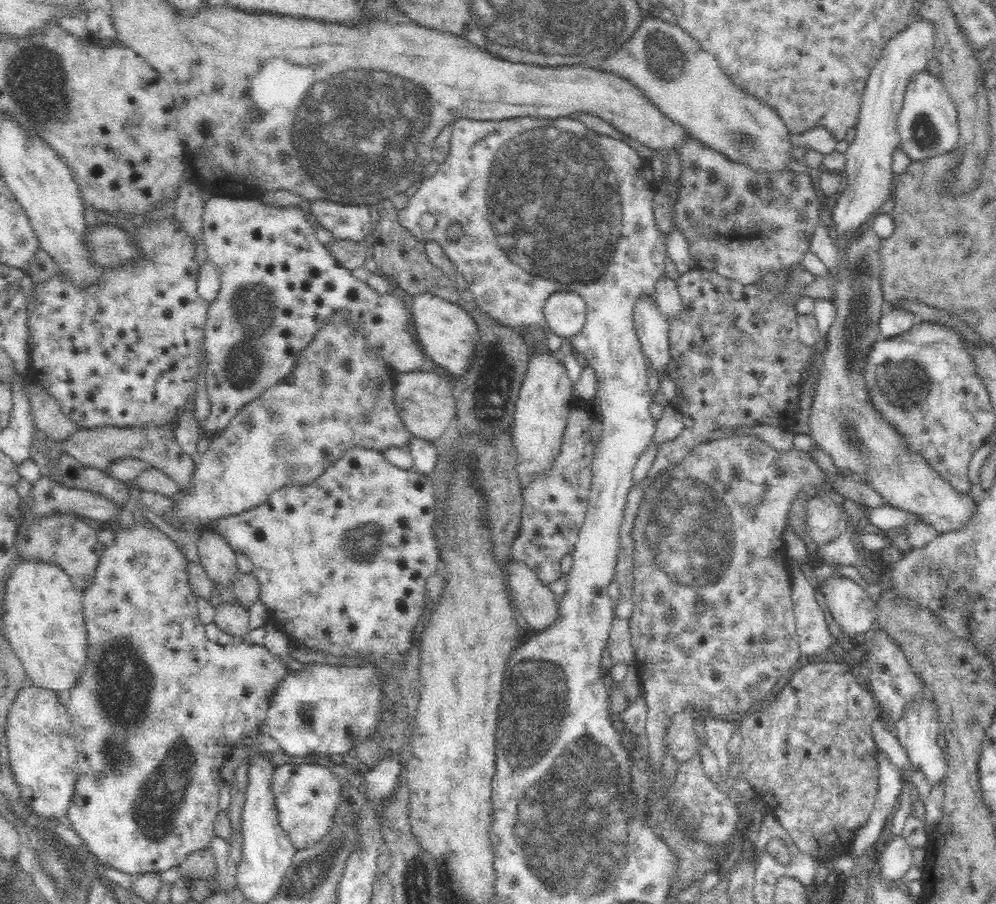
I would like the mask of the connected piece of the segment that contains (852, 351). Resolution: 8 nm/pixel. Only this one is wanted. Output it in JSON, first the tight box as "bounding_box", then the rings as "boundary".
{"bounding_box":[808,227,976,533],"boundary":[[[872,227],[864,230],[862,235],[856,238],[851,235],[837,241],[840,246],[838,265],[828,267],[828,276],[833,280],[830,286],[830,303],[834,305],[834,320],[828,326],[828,333],[824,337],[822,370],[819,372],[813,405],[809,412],[808,433],[816,447],[830,457],[832,465],[839,472],[858,475],[880,496],[882,502],[898,511],[921,517],[924,522],[931,522],[939,533],[943,533],[966,522],[976,502],[971,499],[969,493],[958,491],[927,461],[923,454],[920,454],[920,451],[911,444],[911,440],[898,430],[897,426],[892,426],[884,418],[885,414],[882,414],[873,403],[872,393],[866,380],[868,357],[872,356],[874,344],[880,340],[880,321],[884,300],[882,241]]]}

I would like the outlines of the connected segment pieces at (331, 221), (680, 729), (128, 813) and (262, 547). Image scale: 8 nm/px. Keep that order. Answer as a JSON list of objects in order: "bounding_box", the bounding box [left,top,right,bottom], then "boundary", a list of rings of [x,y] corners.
[{"bounding_box":[310,199,372,240],"boundary":[[[329,199],[310,202],[310,212],[314,214],[316,221],[330,231],[336,240],[363,240],[368,230],[372,228],[368,207],[344,206]]]},{"bounding_box":[665,711,700,766],"boundary":[[[684,711],[674,716],[672,725],[668,727],[668,736],[665,739],[666,750],[672,755],[678,766],[700,757],[698,736],[694,731],[695,713]]]},{"bounding_box":[66,522,287,877],"boundary":[[[134,522],[132,529],[122,528],[117,533],[114,544],[111,547],[105,547],[95,579],[91,587],[84,592],[83,609],[90,648],[88,648],[88,664],[86,664],[84,678],[80,680],[78,688],[71,691],[70,701],[66,705],[67,714],[70,716],[70,722],[75,731],[78,752],[78,780],[66,823],[84,840],[83,843],[88,846],[88,852],[93,854],[102,869],[115,868],[132,877],[145,872],[166,872],[171,867],[178,867],[178,864],[191,852],[211,846],[211,839],[215,837],[214,822],[220,811],[218,798],[223,784],[220,768],[224,766],[224,758],[242,738],[251,732],[254,726],[264,725],[269,699],[275,685],[287,672],[285,665],[263,644],[250,643],[240,638],[233,642],[232,646],[222,647],[208,640],[204,632],[204,624],[198,618],[196,596],[188,587],[185,566],[184,555],[177,544],[165,533],[152,524],[148,527]]]},{"bounding_box":[215,446,438,658],"boundary":[[[352,446],[352,448],[344,448],[336,460],[326,464],[324,472],[318,478],[302,482],[302,484],[286,484],[284,487],[275,489],[268,499],[262,500],[260,504],[254,504],[238,514],[218,519],[215,525],[235,551],[239,550],[247,554],[252,560],[251,573],[258,579],[259,601],[264,608],[270,608],[276,612],[274,622],[281,631],[298,638],[306,646],[324,652],[344,656],[373,655],[377,658],[380,654],[387,654],[387,656],[396,656],[400,652],[404,654],[413,640],[410,632],[420,614],[420,604],[424,596],[424,578],[428,574],[435,573],[438,567],[438,547],[436,547],[434,531],[432,531],[432,522],[436,518],[436,502],[434,490],[425,475],[411,471],[408,465],[396,467],[384,458],[379,449]]]}]

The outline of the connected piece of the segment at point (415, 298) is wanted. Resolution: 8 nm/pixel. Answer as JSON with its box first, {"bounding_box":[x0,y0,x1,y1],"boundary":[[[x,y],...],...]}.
{"bounding_box":[412,290,477,375],"boundary":[[[430,290],[412,294],[412,316],[420,345],[426,355],[452,375],[462,374],[477,340],[474,319],[458,303],[448,302]]]}

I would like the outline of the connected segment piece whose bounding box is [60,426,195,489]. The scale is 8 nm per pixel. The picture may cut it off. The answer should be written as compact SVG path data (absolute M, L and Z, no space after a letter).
M170 426L146 428L91 428L82 429L60 440L62 450L66 455L82 462L87 467L107 471L117 460L136 457L144 459L150 467L163 470L180 486L190 484L190 476L194 472L195 460L183 451L178 444L175 429Z

